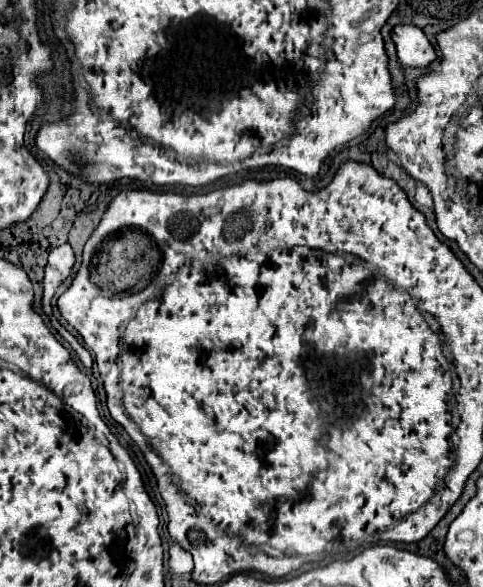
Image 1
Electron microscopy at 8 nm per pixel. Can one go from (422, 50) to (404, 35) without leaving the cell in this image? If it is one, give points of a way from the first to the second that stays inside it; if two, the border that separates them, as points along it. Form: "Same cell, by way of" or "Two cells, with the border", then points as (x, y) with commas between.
Same cell, by way of (421, 41)

